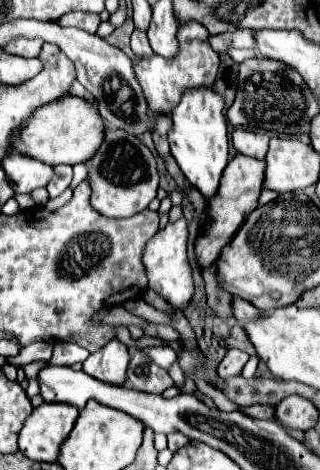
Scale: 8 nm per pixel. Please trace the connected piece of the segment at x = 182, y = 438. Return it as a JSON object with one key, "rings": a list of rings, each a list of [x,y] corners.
{"rings":[[[170,433],[168,435],[168,449],[170,451],[178,451],[178,449],[182,449],[188,443],[190,443],[190,439],[184,433]]]}

